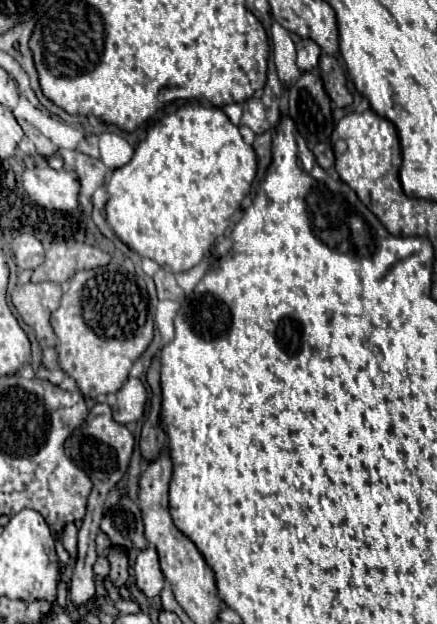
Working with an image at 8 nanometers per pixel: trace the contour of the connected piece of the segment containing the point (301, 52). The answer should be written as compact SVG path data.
M301 40L297 44L297 66L301 72L311 72L321 56L321 48L313 40Z

